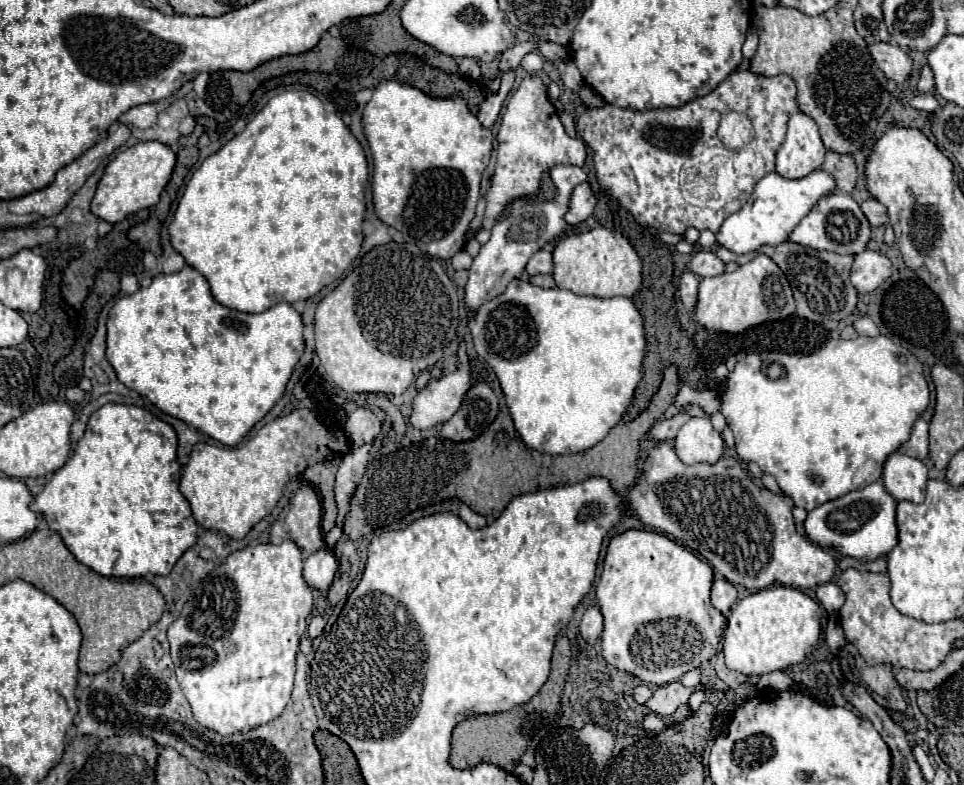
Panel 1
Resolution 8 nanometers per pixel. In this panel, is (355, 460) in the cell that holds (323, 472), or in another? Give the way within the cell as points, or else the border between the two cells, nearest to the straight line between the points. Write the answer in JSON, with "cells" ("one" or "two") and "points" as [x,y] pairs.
{"cells":"two","points":[[335,526],[335,520],[337,517],[337,507],[335,504],[334,483],[341,458]]}

